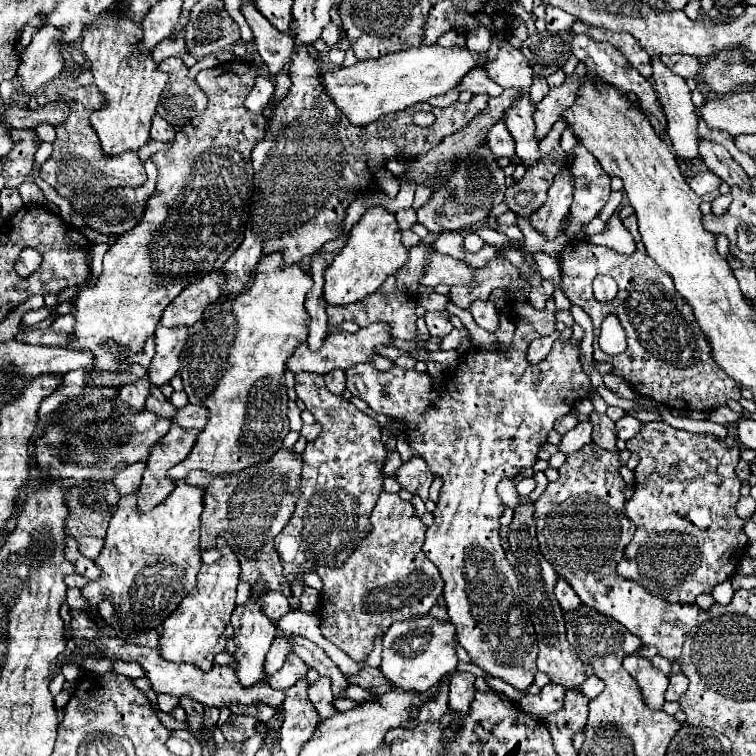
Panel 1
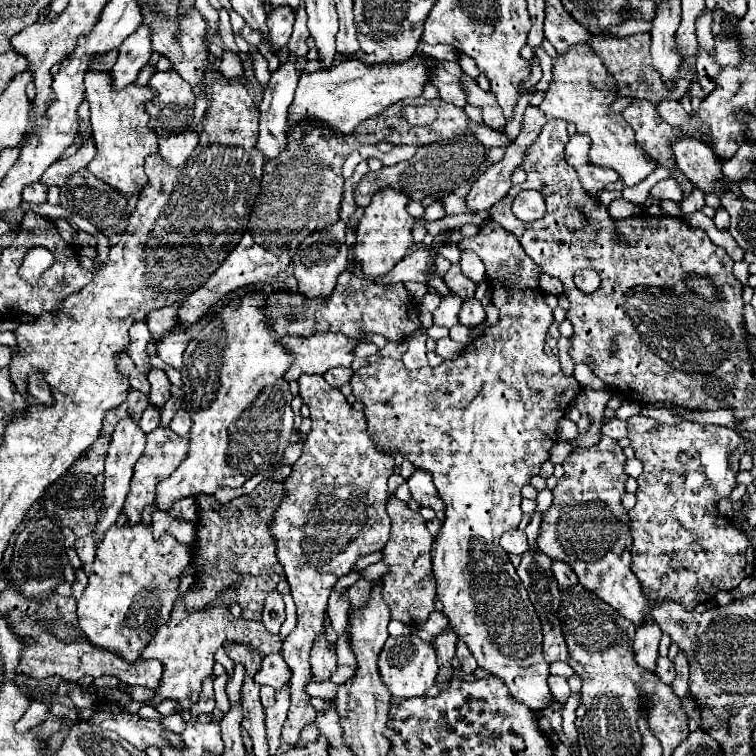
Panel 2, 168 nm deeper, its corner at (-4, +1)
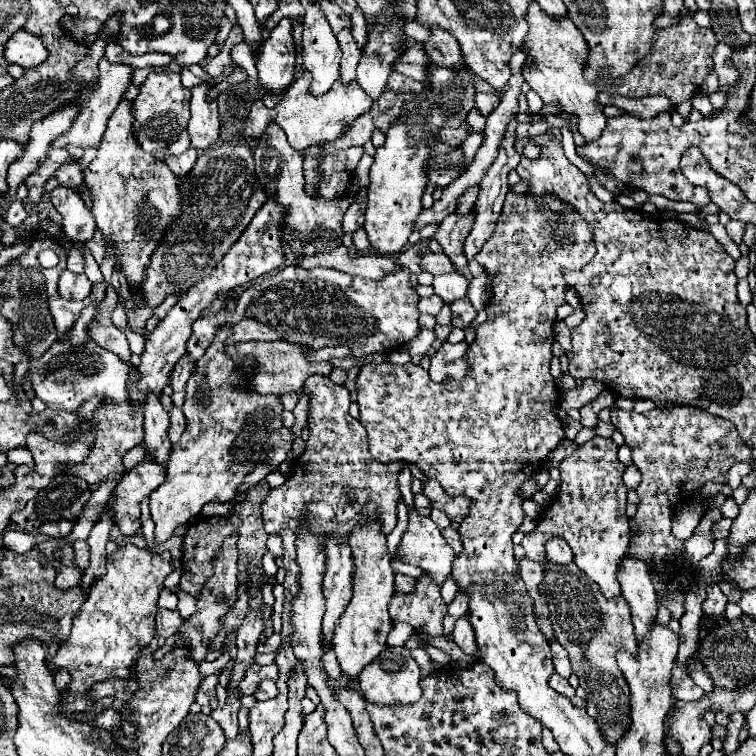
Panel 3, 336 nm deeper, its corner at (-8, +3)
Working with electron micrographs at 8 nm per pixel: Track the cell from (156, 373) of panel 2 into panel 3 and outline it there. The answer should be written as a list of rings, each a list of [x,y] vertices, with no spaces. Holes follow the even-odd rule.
[[[154,391],[146,393],[146,405],[144,405],[144,441],[146,441],[146,453],[152,455],[154,461],[164,463],[170,457],[172,443],[168,441],[168,429],[170,429],[170,415],[164,409],[160,397]]]

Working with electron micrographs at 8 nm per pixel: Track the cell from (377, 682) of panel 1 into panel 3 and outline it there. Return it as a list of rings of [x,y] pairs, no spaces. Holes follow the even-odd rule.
[[[326,651],[326,653],[324,653],[324,665],[326,665],[326,669],[328,669],[328,677],[330,677],[330,679],[338,679],[338,677],[340,677],[340,665],[338,665],[338,661],[336,661],[334,651]]]

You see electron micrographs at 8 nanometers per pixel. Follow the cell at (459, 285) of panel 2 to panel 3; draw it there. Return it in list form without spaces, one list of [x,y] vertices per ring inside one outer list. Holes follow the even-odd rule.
[[[430,251],[422,255],[422,269],[430,271],[434,275],[456,273],[458,271],[446,253],[430,253]]]

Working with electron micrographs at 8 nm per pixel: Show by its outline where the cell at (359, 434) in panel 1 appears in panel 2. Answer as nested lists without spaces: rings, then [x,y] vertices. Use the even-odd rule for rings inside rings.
[[[300,375],[298,387],[298,395],[310,407],[312,431],[300,459],[292,465],[290,477],[284,481],[284,497],[270,521],[276,557],[284,567],[298,607],[298,625],[282,643],[282,657],[292,671],[292,705],[282,739],[292,747],[298,743],[302,727],[316,719],[316,709],[310,705],[304,685],[310,681],[310,649],[322,631],[328,597],[336,581],[350,573],[360,557],[386,545],[390,535],[386,481],[394,473],[394,459],[378,453],[366,431],[366,417],[352,409],[340,389],[330,387],[322,375]]]

